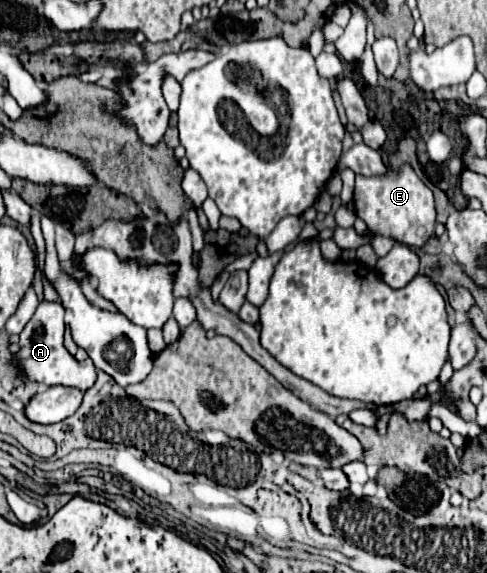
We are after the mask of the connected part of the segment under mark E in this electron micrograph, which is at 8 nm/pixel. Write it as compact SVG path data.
M404 163L398 171L390 171L386 175L376 177L356 175L356 189L352 201L356 217L360 217L378 235L392 237L394 241L412 247L422 247L434 235L436 227L434 195L418 179L418 175L408 163Z

